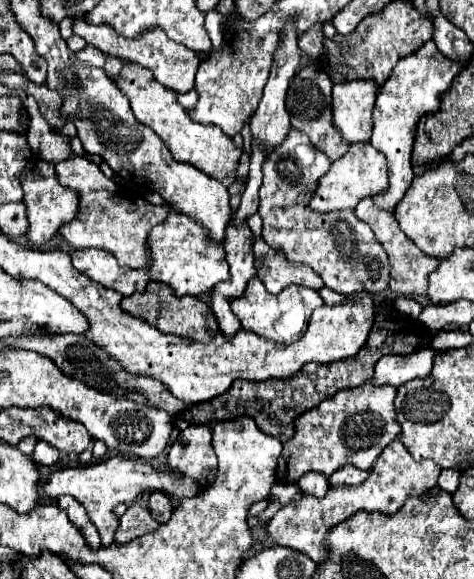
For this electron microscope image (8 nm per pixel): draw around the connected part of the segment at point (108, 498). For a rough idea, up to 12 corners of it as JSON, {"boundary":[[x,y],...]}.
{"boundary":[[113,456],[57,470],[43,490],[77,498],[113,542],[117,504],[145,490],[177,500],[201,492],[197,482],[159,472],[145,460]]}

